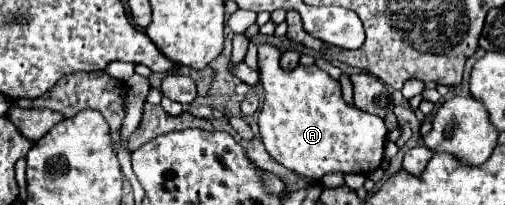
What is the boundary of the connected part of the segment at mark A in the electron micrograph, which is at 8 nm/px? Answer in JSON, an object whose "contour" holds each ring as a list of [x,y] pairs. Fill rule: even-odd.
{"contour":[[[271,44],[259,46],[259,74],[265,88],[265,104],[259,112],[259,132],[271,158],[275,158],[285,168],[313,180],[319,180],[321,176],[331,172],[369,174],[377,170],[383,162],[383,150],[387,142],[387,128],[383,118],[367,114],[347,104],[341,96],[339,80],[331,78],[317,66],[299,66],[291,72],[283,72],[279,68],[279,56],[281,52],[275,46]]]}

